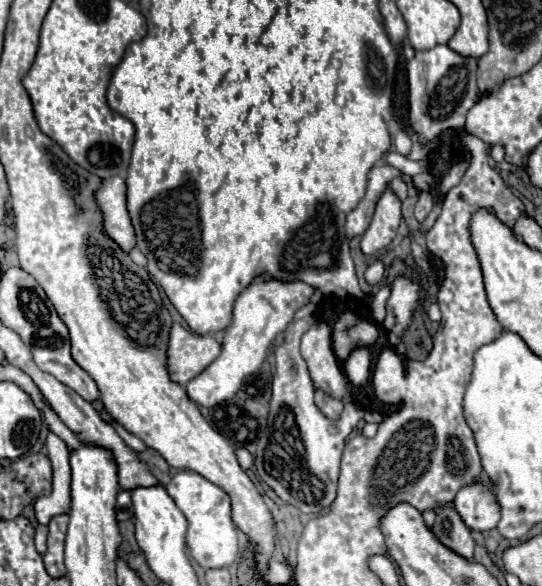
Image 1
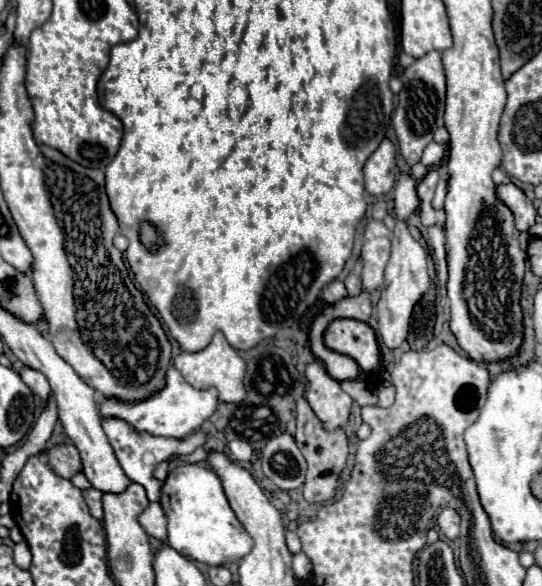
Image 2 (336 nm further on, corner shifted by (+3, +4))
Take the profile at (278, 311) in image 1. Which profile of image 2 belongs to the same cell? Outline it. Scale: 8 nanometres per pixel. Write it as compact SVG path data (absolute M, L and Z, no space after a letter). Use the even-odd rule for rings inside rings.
M169 368L167 378L165 378L165 388L161 392L157 392L157 396L151 396L149 400L143 400L137 404L125 404L119 400L103 400L99 404L99 414L121 418L121 420L129 422L131 426L135 426L137 430L145 430L153 436L185 438L193 430L197 430L217 410L217 406L219 406L219 398L217 398L215 388L197 390L191 384L187 384L175 368Z

